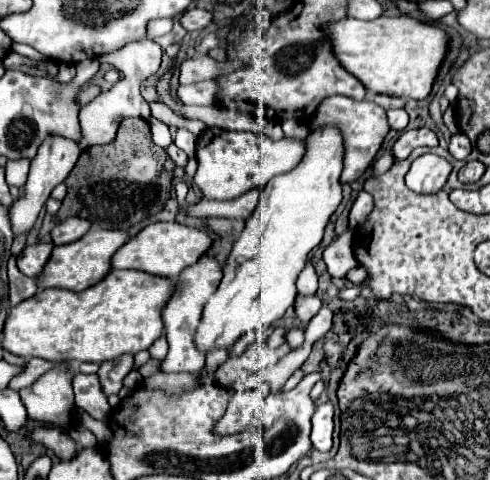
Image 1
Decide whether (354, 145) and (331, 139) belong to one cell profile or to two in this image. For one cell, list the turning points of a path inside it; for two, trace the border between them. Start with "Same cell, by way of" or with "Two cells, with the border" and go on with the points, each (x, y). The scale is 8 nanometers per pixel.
Two cells, with the border (313, 128), (333, 127), (341, 132), (344, 148), (344, 168), (340, 176), (342, 185)

